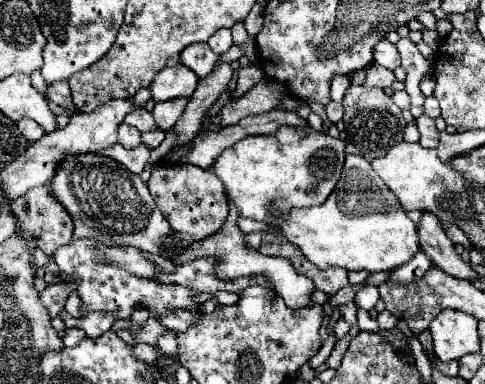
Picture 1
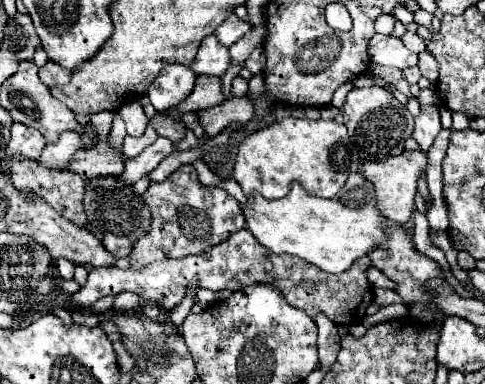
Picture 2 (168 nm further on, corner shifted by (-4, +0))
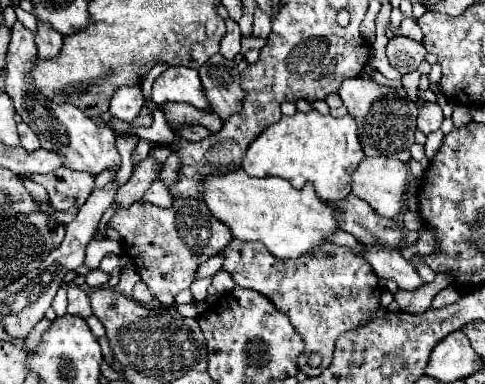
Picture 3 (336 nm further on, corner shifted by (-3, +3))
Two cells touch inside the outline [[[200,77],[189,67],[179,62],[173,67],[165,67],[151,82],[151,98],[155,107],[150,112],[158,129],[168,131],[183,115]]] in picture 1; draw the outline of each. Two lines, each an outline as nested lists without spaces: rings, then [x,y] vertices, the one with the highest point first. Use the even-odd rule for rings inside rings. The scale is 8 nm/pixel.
[[[179,62],[173,67],[165,67],[151,82],[151,98],[155,102],[169,101],[179,97],[191,98],[199,84],[200,77],[189,67]]]
[[[179,97],[169,101],[155,102],[155,107],[150,113],[157,124],[157,128],[166,132],[172,127],[174,128],[189,101],[190,98]]]

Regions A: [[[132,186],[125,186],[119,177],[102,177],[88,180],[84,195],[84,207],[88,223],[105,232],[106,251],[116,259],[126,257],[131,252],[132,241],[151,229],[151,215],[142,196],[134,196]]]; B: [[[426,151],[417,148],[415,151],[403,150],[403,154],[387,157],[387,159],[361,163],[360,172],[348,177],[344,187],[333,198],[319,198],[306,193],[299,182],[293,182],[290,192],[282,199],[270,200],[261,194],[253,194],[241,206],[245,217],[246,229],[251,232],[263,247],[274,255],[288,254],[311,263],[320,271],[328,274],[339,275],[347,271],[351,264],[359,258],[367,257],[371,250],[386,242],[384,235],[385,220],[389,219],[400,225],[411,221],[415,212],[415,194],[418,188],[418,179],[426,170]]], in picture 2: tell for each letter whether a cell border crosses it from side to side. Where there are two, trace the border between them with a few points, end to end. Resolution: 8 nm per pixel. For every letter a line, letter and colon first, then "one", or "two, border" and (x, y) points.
A: one
B: two, border (360, 171), (362, 176), (372, 185), (376, 207), (386, 218)

